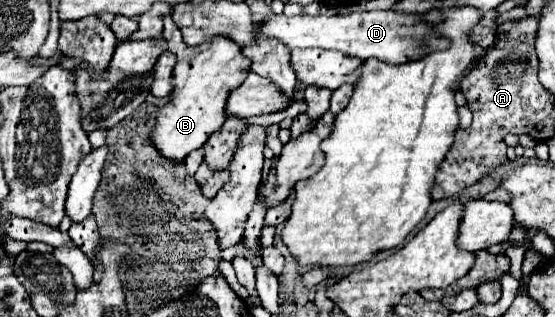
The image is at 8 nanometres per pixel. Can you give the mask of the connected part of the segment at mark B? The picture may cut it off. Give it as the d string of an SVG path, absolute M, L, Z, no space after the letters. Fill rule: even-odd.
M167 16L163 20L163 36L169 44L169 50L177 56L175 64L175 84L173 84L173 98L167 106L159 110L155 134L151 134L153 144L165 158L173 160L185 160L187 154L207 142L207 138L219 130L225 122L225 102L229 96L229 90L239 86L243 82L243 76L249 72L249 64L241 54L241 48L231 42L229 38L213 38L198 46L185 46L181 30L175 26L173 18Z

